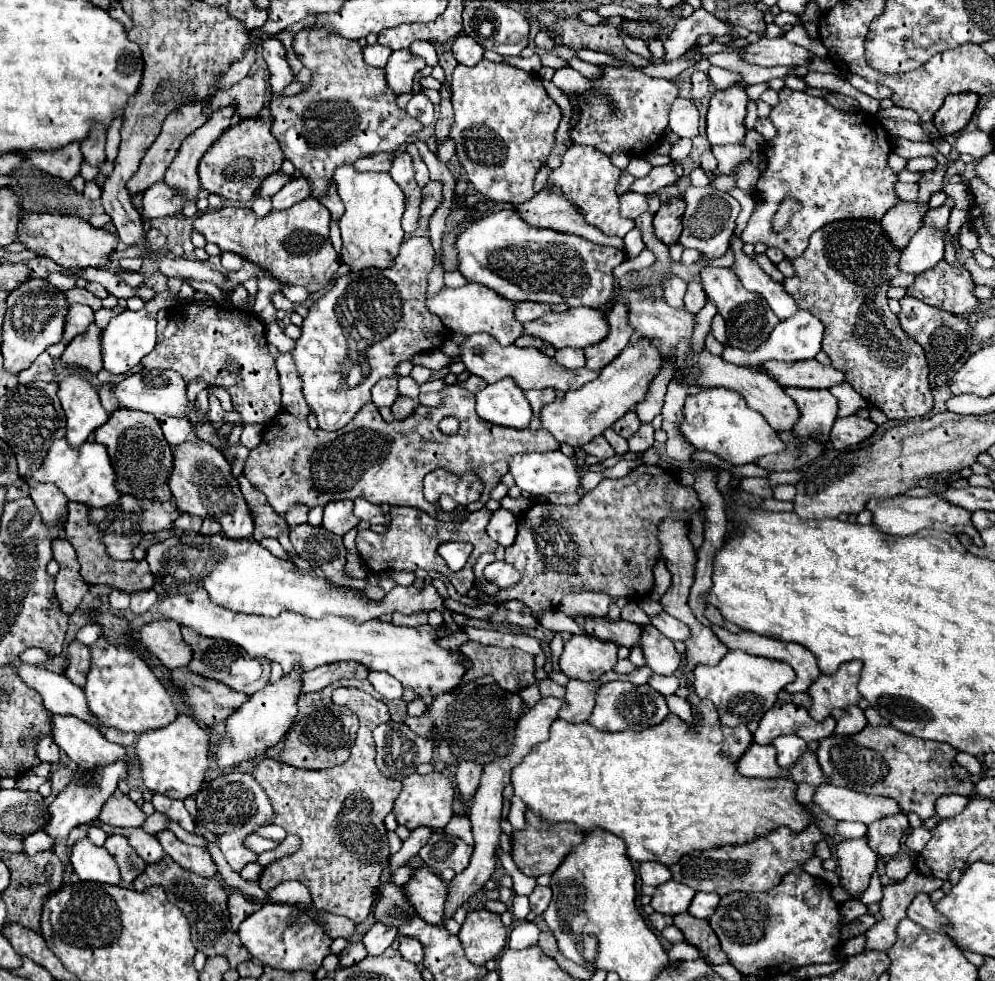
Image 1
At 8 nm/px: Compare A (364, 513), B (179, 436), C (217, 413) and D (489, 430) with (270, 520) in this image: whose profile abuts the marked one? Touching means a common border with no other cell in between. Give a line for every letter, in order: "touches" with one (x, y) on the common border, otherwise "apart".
A: apart
B: apart
C: apart
D: touches (263, 493)

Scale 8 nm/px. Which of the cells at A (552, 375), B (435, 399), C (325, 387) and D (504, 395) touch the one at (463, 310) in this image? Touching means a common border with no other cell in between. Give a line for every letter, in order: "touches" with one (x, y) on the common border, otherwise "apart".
A: touches (493, 337)
B: apart
C: touches (437, 316)
D: apart

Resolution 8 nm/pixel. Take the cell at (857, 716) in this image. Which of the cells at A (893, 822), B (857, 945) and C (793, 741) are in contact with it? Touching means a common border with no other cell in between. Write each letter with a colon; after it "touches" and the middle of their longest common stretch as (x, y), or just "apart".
A: apart
B: apart
C: apart

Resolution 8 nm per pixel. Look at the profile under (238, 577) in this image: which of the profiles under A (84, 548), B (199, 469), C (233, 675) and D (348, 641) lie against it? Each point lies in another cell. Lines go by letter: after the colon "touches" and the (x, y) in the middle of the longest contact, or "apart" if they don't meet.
A: touches (151, 572)
B: touches (234, 538)
C: apart
D: touches (267, 615)

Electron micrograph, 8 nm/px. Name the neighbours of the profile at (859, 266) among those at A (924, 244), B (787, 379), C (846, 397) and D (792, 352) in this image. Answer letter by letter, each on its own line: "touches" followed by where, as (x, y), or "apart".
A: touches (898, 261)
B: touches (840, 371)
C: touches (858, 394)
D: touches (817, 319)

